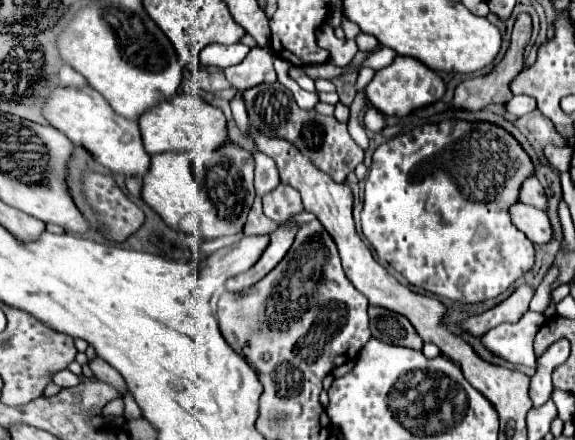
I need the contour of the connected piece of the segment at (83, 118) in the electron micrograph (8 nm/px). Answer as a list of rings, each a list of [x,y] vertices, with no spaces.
[[[58,86],[52,90],[48,102],[44,104],[44,118],[66,134],[76,146],[86,148],[96,162],[108,168],[114,174],[124,176],[142,176],[150,168],[150,154],[142,146],[142,136],[138,122],[120,118],[110,104],[90,86],[84,88],[62,88]]]

